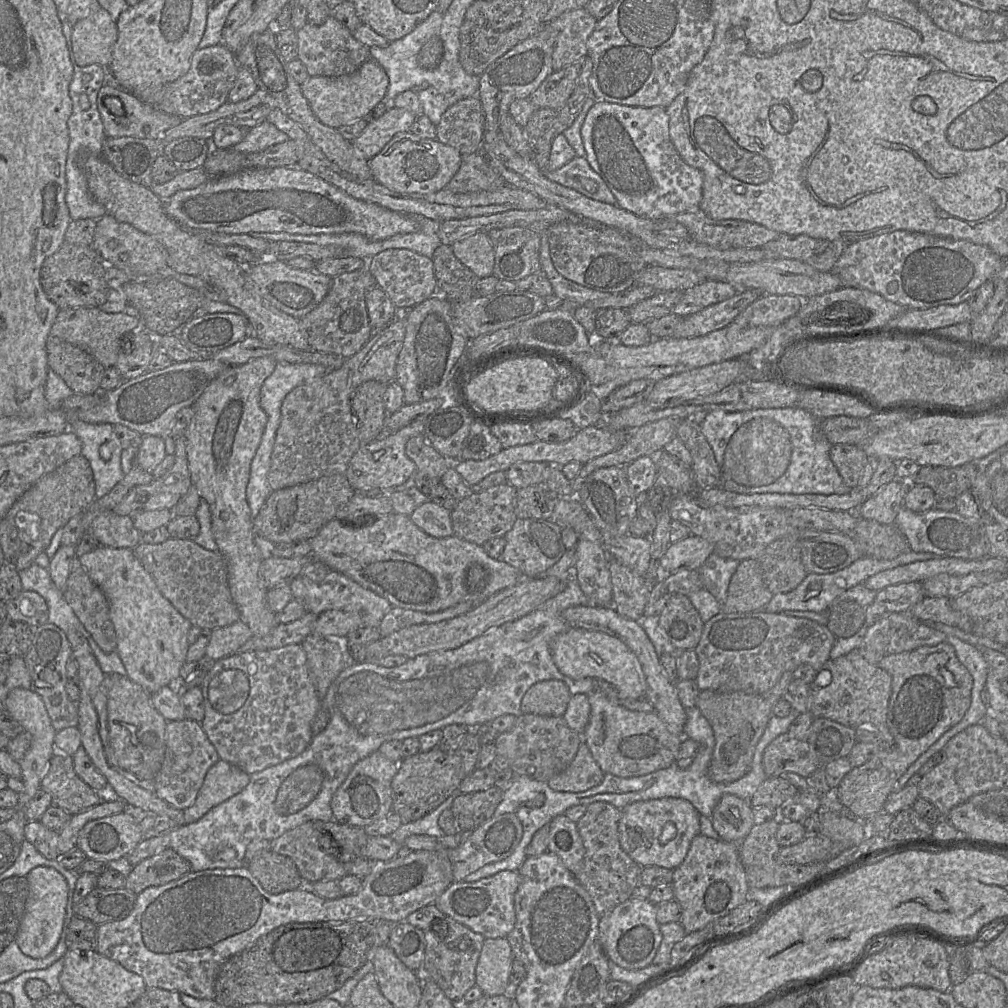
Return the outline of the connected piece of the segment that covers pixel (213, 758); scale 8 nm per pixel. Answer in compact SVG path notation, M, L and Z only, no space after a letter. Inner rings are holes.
M188 718L168 721L164 760L160 771L152 780L157 796L176 809L185 810L194 803L207 771L219 759L199 722Z

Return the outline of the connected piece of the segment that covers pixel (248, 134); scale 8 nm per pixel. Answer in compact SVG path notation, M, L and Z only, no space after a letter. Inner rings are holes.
M265 120L254 128L244 130L243 140L232 148L237 152L256 153L287 140L289 137L286 133Z

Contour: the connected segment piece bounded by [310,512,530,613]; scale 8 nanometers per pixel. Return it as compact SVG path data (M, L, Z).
M392 512L390 514L382 516L369 516L363 517L357 521L340 521L338 519L332 519L325 524L321 530L310 540L311 555L315 561L322 562L333 570L336 570L343 575L349 577L353 581L357 582L362 587L369 589L376 594L385 598L392 607L400 607L403 609L411 609L415 611L421 611L426 613L437 612L445 610L459 602L463 601L479 601L482 603L498 591L514 586L523 579L530 578L525 577L517 568L504 562L502 559L494 559L487 555L483 546L474 544L472 542L463 540L456 535L452 535L446 538L435 538L417 527L409 518L404 514Z

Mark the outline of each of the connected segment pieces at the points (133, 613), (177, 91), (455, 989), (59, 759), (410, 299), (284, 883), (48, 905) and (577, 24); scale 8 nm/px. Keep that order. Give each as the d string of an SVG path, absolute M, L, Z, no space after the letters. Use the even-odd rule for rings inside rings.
M99 545L91 552L78 557L90 579L103 591L109 602L110 619L114 625L117 648L129 679L153 694L164 686L175 685L180 680L180 669L187 662L188 633L192 624L183 617L160 592L153 577L135 557L133 549L111 548Z
M222 43L198 48L192 56L188 71L157 90L146 90L138 97L159 110L187 119L217 110L227 102L238 74L235 55Z
M446 916L443 920L448 925L447 935L439 935L432 929L424 931L426 947L422 965L422 975L437 983L444 994L451 1000L460 1000L465 993L476 985L476 966L485 937L472 931L467 926Z
M58 751L50 760L41 788L51 795L53 805L71 815L85 812L102 801L100 793L78 777L72 757Z
M386 249L367 260L368 271L380 287L401 311L407 311L438 292L432 258L409 249Z
M270 849L257 853L246 864L250 873L269 893L277 894L305 885L294 862Z
M46 866L33 868L27 875L29 896L16 936L20 950L32 958L44 958L57 946L66 914L68 884L56 869Z
M586 8L564 12L548 24L557 31L552 54L553 70L558 71L587 56L587 42L597 23Z

